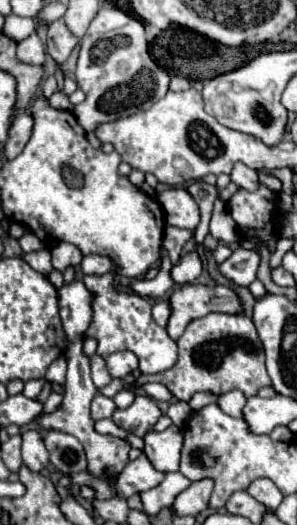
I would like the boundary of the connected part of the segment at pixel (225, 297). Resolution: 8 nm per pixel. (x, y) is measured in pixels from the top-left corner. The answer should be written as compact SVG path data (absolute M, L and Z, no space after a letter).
M189 283L179 287L169 297L171 303L171 323L167 325L167 333L171 339L177 339L189 321L199 319L207 313L237 313L243 315L243 305L239 295L227 285L199 285Z

